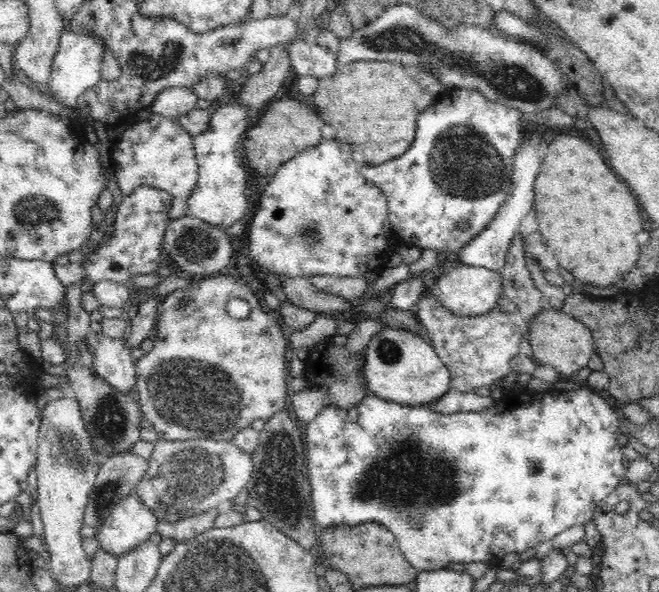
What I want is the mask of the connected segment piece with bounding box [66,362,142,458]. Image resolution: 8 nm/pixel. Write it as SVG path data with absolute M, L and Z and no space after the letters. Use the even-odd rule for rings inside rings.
M79 362L74 363L72 368L66 369L66 377L70 380L71 396L79 402L93 448L107 458L132 451L135 444L140 441L140 416L142 416L135 395L118 392L95 370L86 368Z

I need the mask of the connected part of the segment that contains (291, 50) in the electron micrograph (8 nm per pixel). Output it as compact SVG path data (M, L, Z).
M298 40L286 46L290 64L299 76L322 79L332 76L337 71L337 55L315 42Z

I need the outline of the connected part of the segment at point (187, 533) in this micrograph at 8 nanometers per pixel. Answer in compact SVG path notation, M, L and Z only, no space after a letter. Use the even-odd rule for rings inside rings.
M211 509L200 515L195 515L177 522L162 522L157 525L160 536L173 538L177 542L184 542L194 538L196 534L214 527L216 518L219 516L217 509Z

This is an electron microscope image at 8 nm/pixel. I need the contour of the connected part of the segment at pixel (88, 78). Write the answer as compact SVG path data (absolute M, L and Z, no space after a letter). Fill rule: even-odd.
M67 27L61 35L59 49L53 58L49 84L45 87L45 90L48 89L47 93L62 106L76 110L78 100L84 91L100 82L101 62L106 49L108 46L98 35L74 33Z

